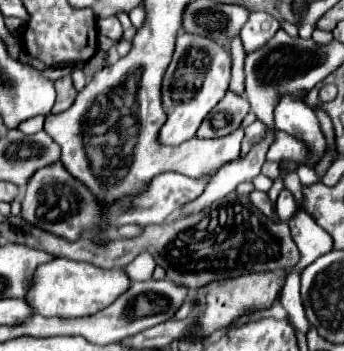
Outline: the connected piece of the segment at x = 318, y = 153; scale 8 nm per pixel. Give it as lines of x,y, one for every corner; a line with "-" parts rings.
282,96
276,106
276,128
302,140
308,150
308,156
304,158
302,164
316,168
324,152
328,150
328,144
312,108
308,108
302,100

